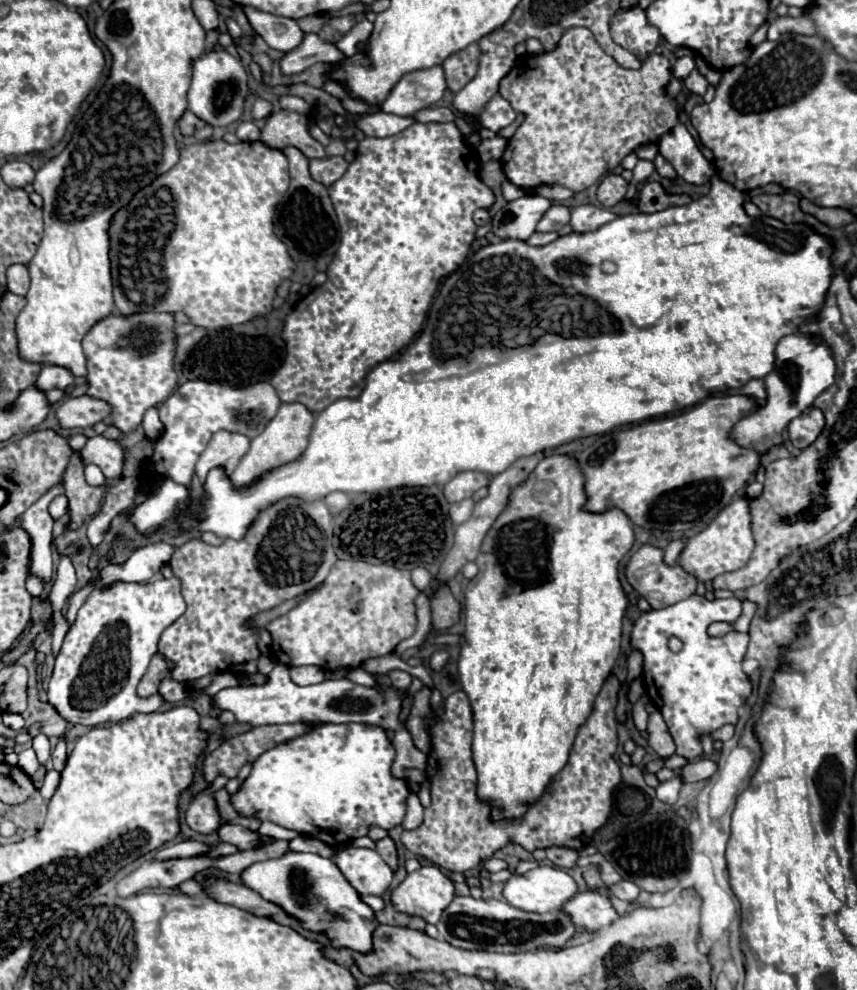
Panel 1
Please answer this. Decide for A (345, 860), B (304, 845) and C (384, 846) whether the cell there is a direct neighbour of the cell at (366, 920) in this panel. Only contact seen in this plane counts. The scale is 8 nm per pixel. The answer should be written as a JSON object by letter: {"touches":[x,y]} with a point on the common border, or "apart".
{"A":{"touches":[345,877]},"B":{"touches":[312,852]},"C":"apart"}

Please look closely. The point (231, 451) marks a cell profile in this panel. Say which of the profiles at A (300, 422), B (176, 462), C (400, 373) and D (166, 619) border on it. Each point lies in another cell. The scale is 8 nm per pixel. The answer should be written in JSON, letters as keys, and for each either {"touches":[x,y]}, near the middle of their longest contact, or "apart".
{"A":{"touches":[241,456]},"B":{"touches":[211,438]},"C":{"touches":[214,467]},"D":"apart"}

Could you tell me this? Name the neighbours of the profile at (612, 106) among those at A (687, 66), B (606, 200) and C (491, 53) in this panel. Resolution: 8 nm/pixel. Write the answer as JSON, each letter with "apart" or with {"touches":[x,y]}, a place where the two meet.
{"A":{"touches":[671,70]},"B":{"touches":[604,175]},"C":{"touches":[506,75]}}

